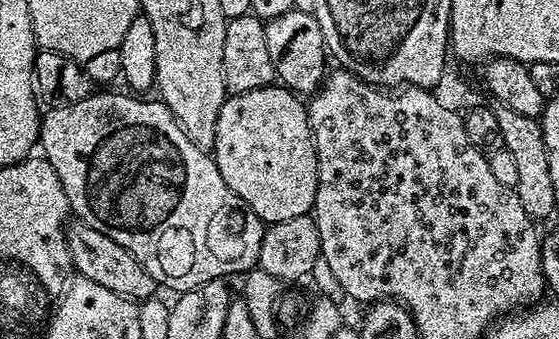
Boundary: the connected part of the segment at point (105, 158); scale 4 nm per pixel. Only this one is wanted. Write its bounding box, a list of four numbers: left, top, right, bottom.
[38,90,266,294]

